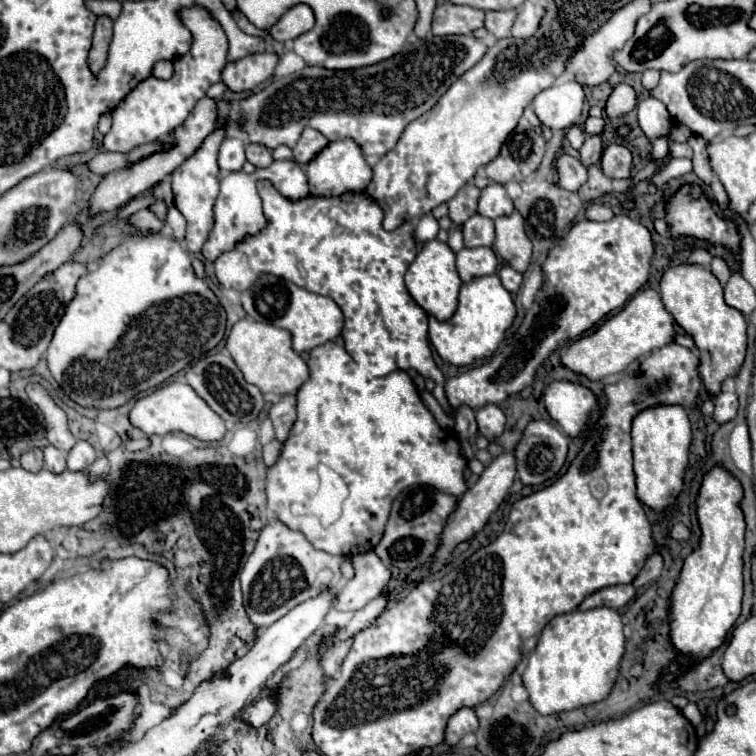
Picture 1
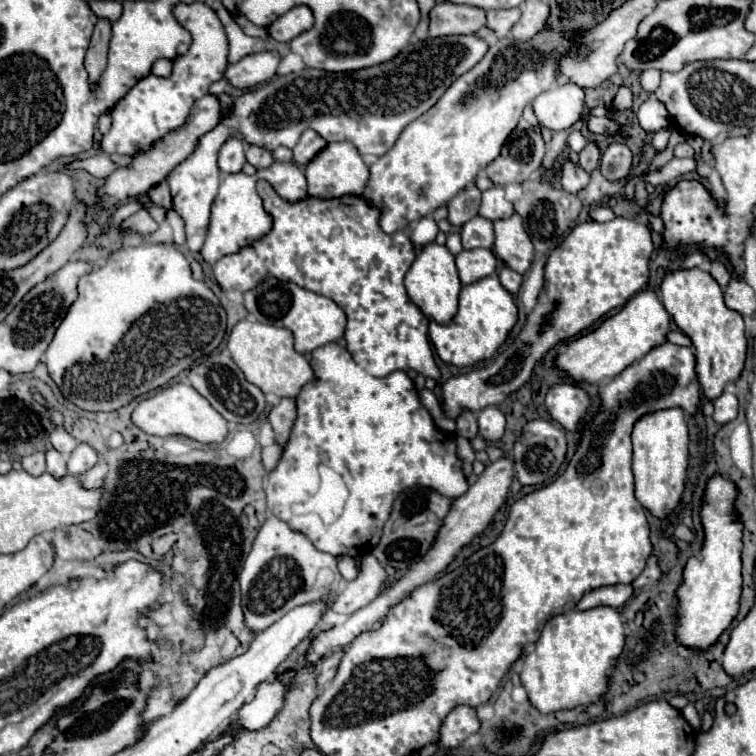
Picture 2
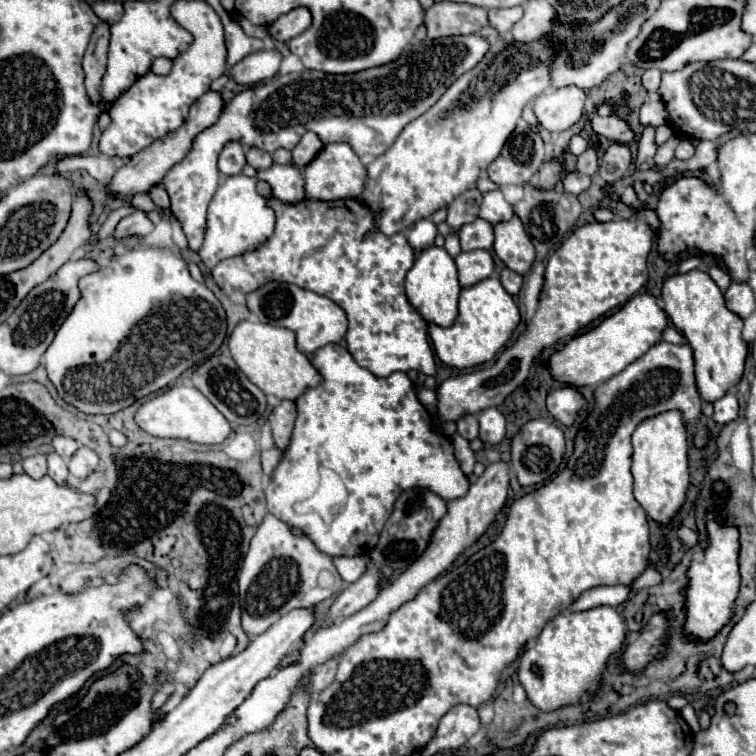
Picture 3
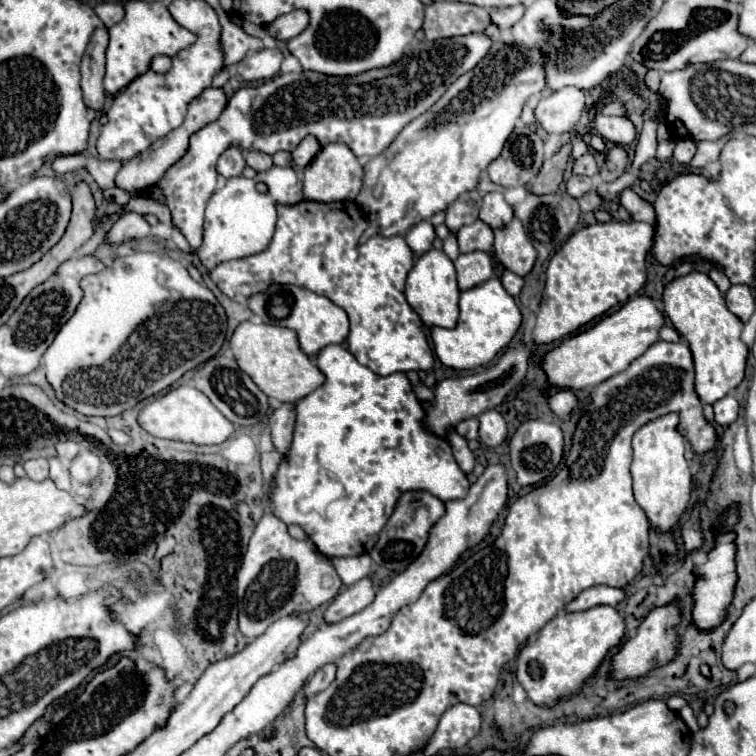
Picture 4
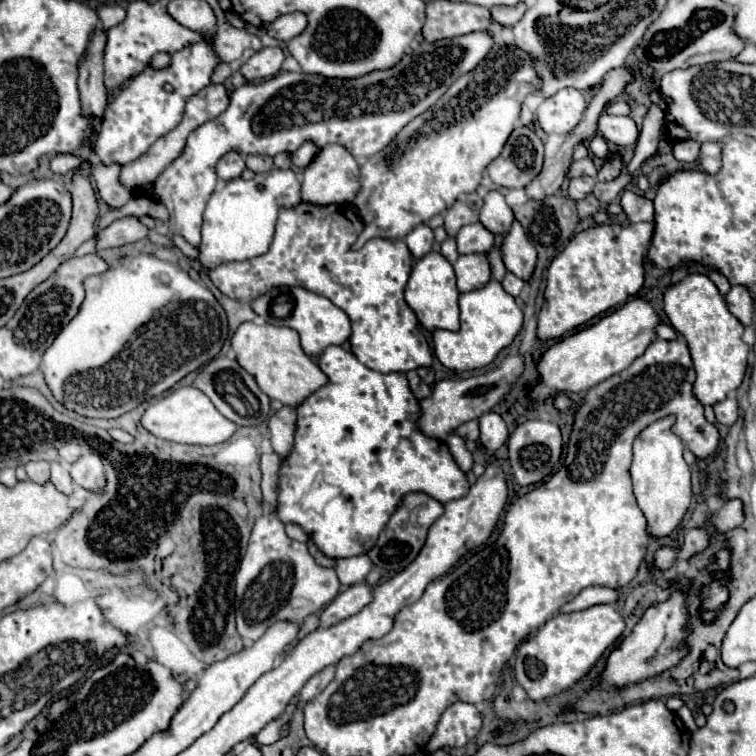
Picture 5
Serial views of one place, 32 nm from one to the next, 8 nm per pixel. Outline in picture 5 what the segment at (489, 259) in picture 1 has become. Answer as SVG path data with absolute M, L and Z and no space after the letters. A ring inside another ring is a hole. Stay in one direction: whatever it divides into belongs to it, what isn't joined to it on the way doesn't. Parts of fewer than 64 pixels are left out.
M486 254L460 256L454 262L454 272L456 272L456 278L458 278L458 290L462 294L484 288L492 278Z

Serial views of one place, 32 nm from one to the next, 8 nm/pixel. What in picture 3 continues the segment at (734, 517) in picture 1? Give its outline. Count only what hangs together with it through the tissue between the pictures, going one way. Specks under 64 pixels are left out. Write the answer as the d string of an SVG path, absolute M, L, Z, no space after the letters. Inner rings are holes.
M708 514L708 534L710 546L704 552L704 562L692 562L688 576L690 586L686 588L686 606L688 620L684 632L692 638L712 638L732 616L732 606L738 596L740 574L738 574L738 530L734 526L726 526Z

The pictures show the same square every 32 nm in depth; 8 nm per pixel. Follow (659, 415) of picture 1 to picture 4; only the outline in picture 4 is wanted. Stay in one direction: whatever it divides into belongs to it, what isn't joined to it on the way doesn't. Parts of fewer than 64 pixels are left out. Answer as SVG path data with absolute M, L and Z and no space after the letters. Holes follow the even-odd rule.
M668 414L648 422L634 434L634 462L632 462L632 480L634 480L634 498L644 510L650 526L656 532L668 532L684 514L690 492L692 492L692 474L684 458L684 438L676 430L678 416Z

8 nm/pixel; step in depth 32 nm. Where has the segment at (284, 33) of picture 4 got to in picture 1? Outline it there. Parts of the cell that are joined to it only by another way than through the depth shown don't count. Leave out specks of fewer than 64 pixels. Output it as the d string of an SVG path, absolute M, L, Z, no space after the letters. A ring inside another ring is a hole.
M296 4L270 28L270 36L278 42L286 42L308 32L312 26L314 26L312 8L306 4Z

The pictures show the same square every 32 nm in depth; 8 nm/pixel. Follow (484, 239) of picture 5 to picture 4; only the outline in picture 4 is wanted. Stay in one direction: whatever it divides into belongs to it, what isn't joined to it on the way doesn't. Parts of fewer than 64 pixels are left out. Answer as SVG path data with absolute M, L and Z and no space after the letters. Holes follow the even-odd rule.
M476 220L474 224L460 228L456 238L462 254L476 252L476 250L492 252L492 246L494 246L494 232L482 220Z

